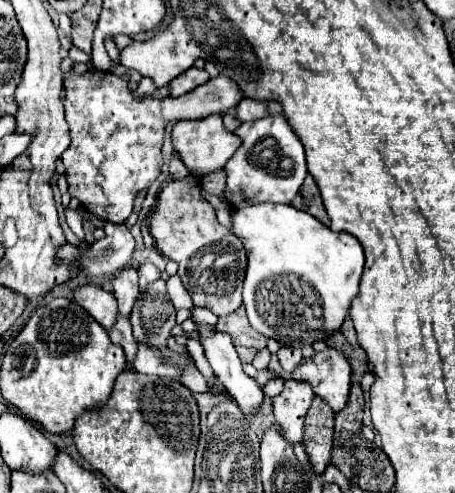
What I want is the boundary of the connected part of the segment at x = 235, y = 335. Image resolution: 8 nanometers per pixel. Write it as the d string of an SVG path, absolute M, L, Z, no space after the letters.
M240 306L236 312L232 312L224 318L218 318L216 330L230 334L234 346L254 346L258 350L266 346L266 338L250 326L244 306Z

